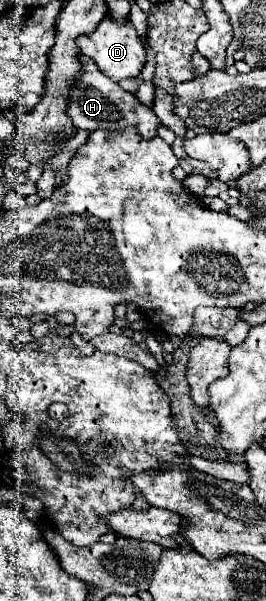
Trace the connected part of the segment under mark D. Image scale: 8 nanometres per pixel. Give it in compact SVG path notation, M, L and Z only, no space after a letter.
M104 17L104 19L100 21L100 25L96 27L94 33L90 33L90 35L86 35L86 37L78 37L76 43L78 43L78 47L80 47L80 53L86 55L88 59L92 59L92 61L98 65L98 69L100 69L106 77L110 77L110 79L114 79L114 81L138 77L138 75L142 73L142 69L144 69L146 51L144 51L142 43L140 43L140 39L138 39L138 35L136 35L136 29L134 29L134 25L132 25L130 21L120 25L120 23L114 23L112 19Z

